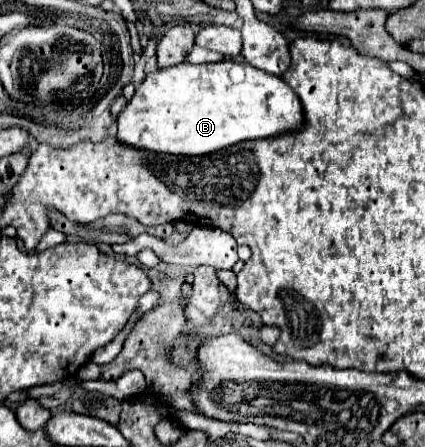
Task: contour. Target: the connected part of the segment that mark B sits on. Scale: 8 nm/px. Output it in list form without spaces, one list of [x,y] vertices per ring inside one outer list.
[[[188,61],[168,67],[164,71],[154,71],[146,75],[142,85],[136,89],[134,97],[128,101],[124,111],[116,119],[118,139],[124,145],[142,147],[156,153],[168,155],[208,155],[240,141],[270,139],[284,133],[298,131],[304,125],[302,103],[290,85],[282,77],[274,77],[262,69],[254,69],[248,63],[220,61],[220,63],[200,63],[192,65]]]

